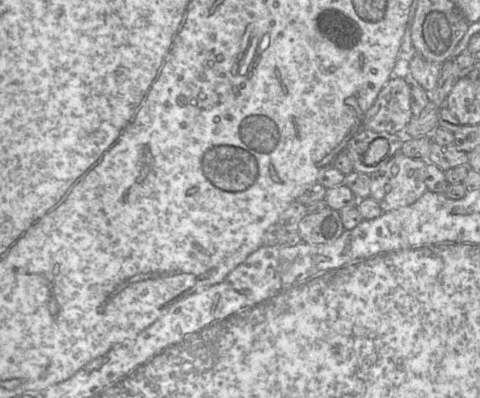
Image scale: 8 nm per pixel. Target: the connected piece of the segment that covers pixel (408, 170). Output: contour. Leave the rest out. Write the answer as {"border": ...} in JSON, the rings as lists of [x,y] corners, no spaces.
{"border":[[[397,153],[376,172],[369,174],[369,197],[375,200],[383,212],[389,212],[416,202],[426,191],[425,171],[427,160],[415,160]]]}

